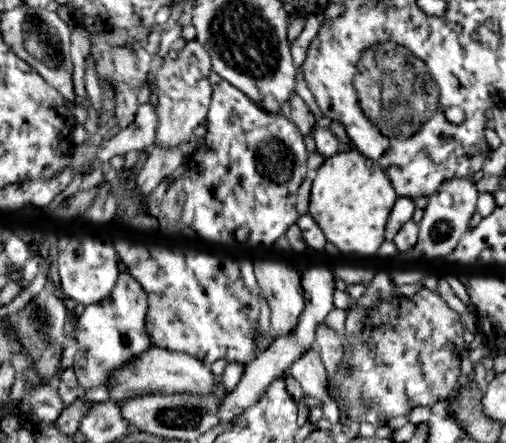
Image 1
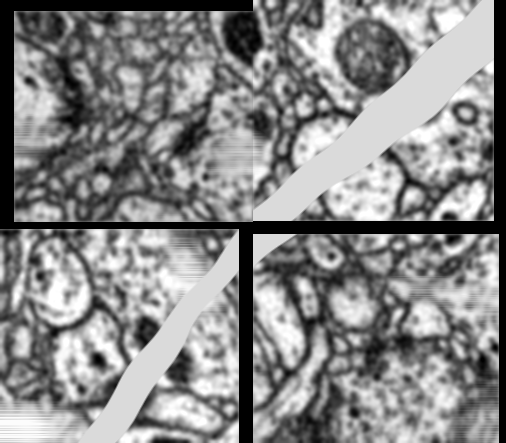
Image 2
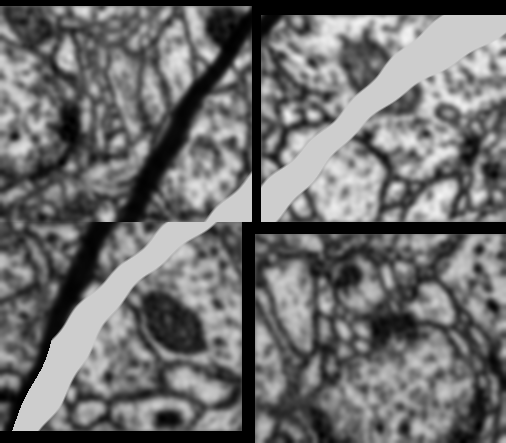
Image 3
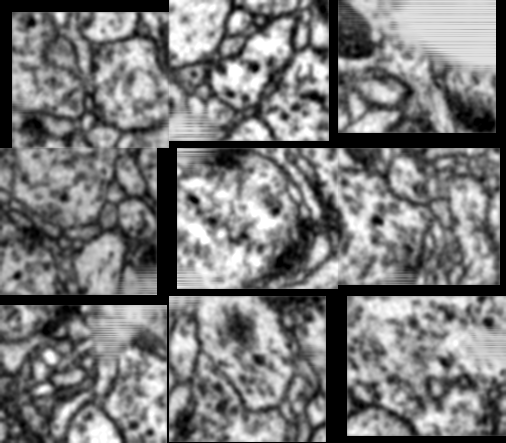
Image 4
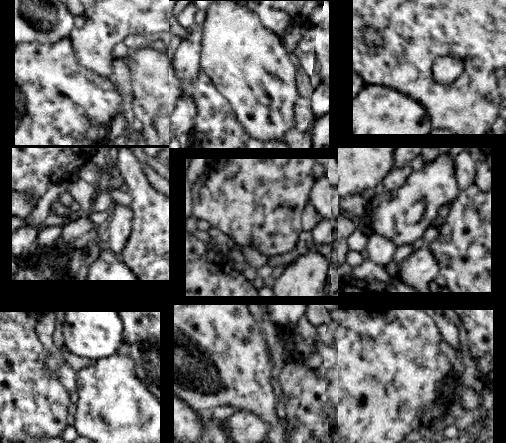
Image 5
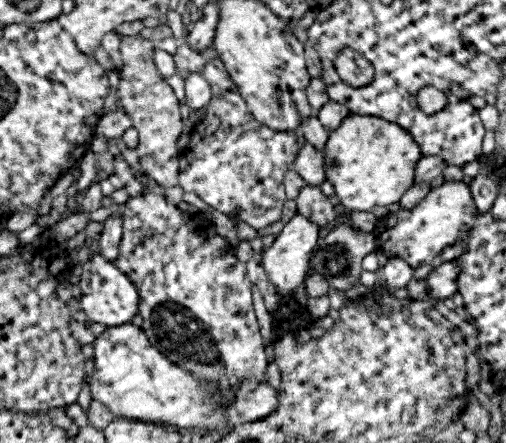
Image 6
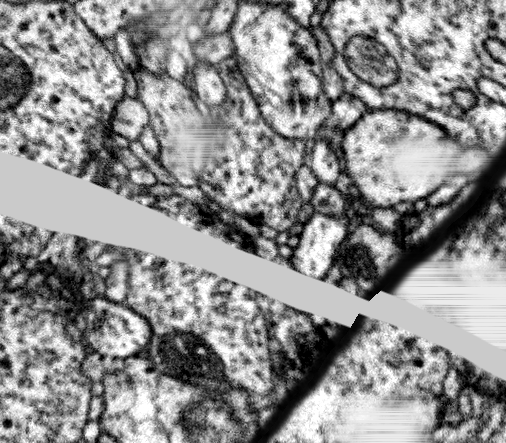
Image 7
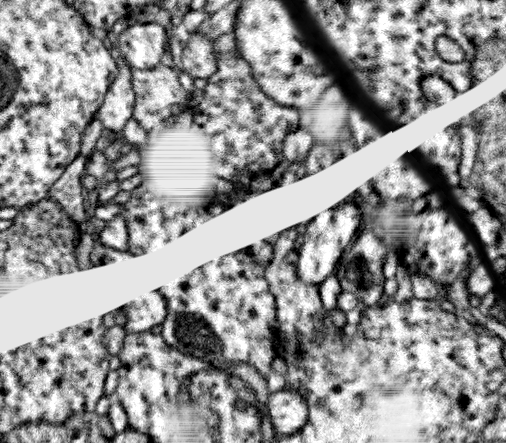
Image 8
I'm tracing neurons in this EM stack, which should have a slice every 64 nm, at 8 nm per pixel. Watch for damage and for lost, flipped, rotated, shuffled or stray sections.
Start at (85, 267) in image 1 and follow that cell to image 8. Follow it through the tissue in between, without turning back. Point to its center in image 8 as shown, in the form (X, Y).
(140, 309)

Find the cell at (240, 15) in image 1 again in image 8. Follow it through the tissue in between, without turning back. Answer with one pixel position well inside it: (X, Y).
(292, 42)

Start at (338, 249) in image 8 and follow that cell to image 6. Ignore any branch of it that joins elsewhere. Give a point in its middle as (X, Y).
(287, 263)

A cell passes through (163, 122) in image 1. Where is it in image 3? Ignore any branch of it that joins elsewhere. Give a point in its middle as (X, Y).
(174, 52)

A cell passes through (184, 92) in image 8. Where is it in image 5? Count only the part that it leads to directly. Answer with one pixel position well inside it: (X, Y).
(156, 106)

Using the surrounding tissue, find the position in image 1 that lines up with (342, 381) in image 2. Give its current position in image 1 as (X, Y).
(337, 334)

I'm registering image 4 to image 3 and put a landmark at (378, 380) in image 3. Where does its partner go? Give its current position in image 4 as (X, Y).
(199, 208)

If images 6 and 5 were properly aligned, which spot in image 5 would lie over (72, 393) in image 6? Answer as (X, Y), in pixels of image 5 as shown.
(62, 426)

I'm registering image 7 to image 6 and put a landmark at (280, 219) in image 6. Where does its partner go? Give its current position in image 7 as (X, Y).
(298, 223)

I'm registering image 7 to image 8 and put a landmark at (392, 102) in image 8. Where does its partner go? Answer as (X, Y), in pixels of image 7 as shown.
(452, 96)

